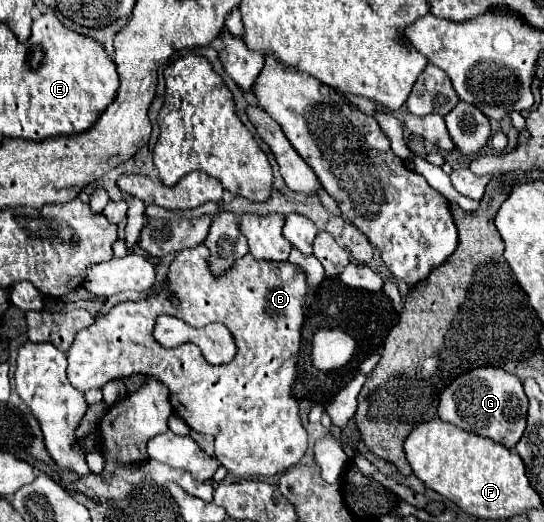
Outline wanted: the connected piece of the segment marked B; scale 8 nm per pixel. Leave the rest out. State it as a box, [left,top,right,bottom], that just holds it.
[68,244,308,478]

